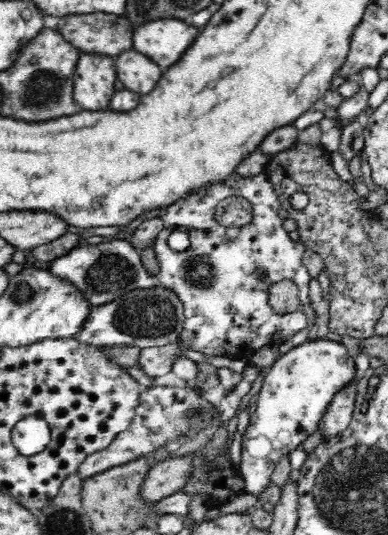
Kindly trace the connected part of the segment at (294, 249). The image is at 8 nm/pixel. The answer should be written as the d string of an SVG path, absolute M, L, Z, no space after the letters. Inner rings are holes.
M233 172L226 182L211 183L199 190L198 194L158 211L158 217L163 220L163 229L155 238L153 248L160 265L159 283L175 292L175 296L184 305L186 321L180 341L191 351L197 351L205 357L223 355L223 357L237 357L248 361L258 349L265 346L278 347L300 329L307 327L307 315L303 311L276 315L268 305L269 287L284 279L291 280L297 285L301 304L311 304L308 295L308 281L311 277L308 269L302 264L304 245L300 241L290 240L289 232L283 228L284 220L277 212L279 209L279 196L263 172L246 178ZM229 196L244 197L253 206L254 216L247 225L240 228L227 228L215 219L215 206ZM173 231L185 231L189 236L190 245L184 251L169 248L167 238Z

